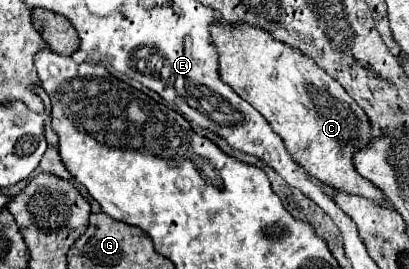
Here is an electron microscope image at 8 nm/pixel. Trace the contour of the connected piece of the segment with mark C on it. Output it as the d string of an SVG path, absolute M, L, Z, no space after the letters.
M214 24L212 30L212 42L218 50L218 62L220 62L220 78L234 88L234 92L244 98L248 104L252 104L272 126L272 130L284 138L286 150L290 156L316 180L322 184L352 194L362 196L372 202L378 202L382 206L386 202L386 196L382 190L378 190L372 182L362 178L354 166L354 156L372 142L372 124L366 116L366 112L348 96L348 92L330 76L324 74L322 68L318 68L308 56L304 56L300 50L284 46L282 42L270 38L270 34L264 34L260 28L252 26L224 26Z

